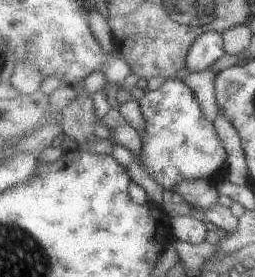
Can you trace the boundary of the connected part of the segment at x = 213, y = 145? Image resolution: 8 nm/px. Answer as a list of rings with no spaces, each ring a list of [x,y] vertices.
[[[170,79],[161,88],[147,91],[145,96],[139,100],[145,118],[147,119],[147,131],[143,136],[142,143],[145,145],[140,156],[132,154],[147,169],[164,189],[175,191],[175,187],[185,179],[208,178],[216,185],[225,181],[225,172],[228,166],[228,153],[224,149],[224,143],[214,127],[214,122],[210,121],[202,109],[201,101],[196,95],[195,89],[190,85],[184,85],[181,80]]]

